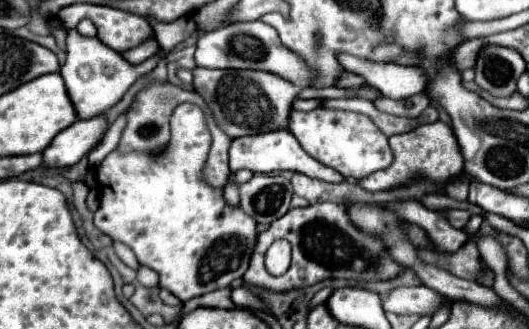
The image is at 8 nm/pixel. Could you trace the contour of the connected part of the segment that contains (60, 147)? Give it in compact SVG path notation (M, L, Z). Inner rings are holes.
M104 115L92 119L80 119L68 129L60 131L48 149L44 149L46 167L70 167L76 165L90 149L94 149L108 129Z

